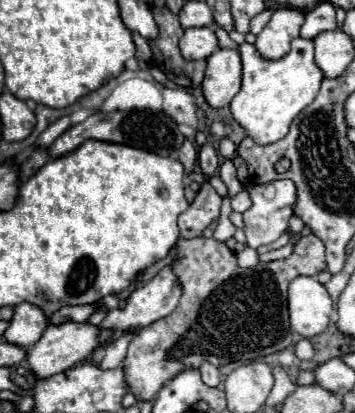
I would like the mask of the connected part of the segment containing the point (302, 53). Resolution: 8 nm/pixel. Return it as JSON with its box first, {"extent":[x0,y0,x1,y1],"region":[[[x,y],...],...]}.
{"extent":[229,38,323,144],"region":[[[295,38],[289,54],[281,60],[261,58],[257,48],[247,42],[239,46],[239,54],[243,62],[243,86],[233,98],[229,110],[249,138],[257,144],[273,144],[289,132],[293,118],[309,106],[319,92],[323,72],[313,64],[313,42]]]}

